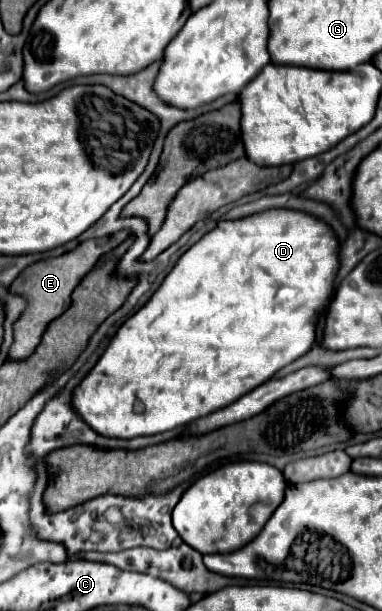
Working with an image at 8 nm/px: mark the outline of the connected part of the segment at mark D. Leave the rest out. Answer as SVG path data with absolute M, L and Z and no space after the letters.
M267 209L243 219L233 221L219 221L219 225L205 233L191 249L187 249L171 273L165 277L161 287L151 295L147 305L143 305L137 313L133 313L115 333L111 343L107 345L105 353L97 361L97 365L91 369L91 373L81 381L81 385L73 393L73 407L77 413L101 435L105 437L121 437L131 439L139 435L155 435L163 431L171 431L179 425L197 421L217 409L223 409L243 397L245 393L253 391L257 385L263 385L269 381L281 367L289 365L291 361L305 355L315 339L317 339L317 321L321 315L325 315L325 309L329 309L329 301L333 301L335 289L335 277L339 273L339 251L341 243L335 231L325 223L317 221L317 217L309 217L309 213L297 213L295 209Z

